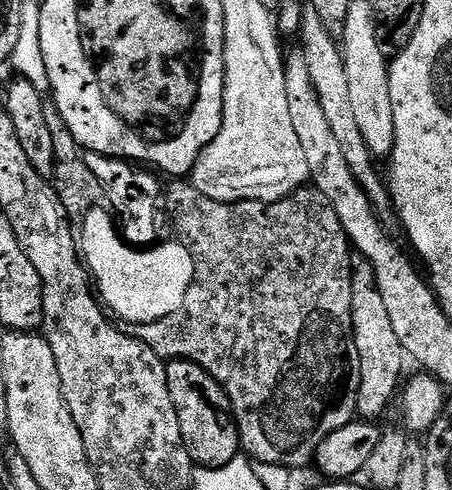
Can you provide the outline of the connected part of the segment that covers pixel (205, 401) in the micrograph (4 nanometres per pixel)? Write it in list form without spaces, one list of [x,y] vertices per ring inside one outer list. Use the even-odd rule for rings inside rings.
[[[175,359],[165,364],[167,389],[179,417],[179,429],[183,433],[185,447],[198,468],[222,467],[238,458],[241,438],[237,423],[233,420],[233,407],[227,393],[211,373],[207,373],[190,359]]]

